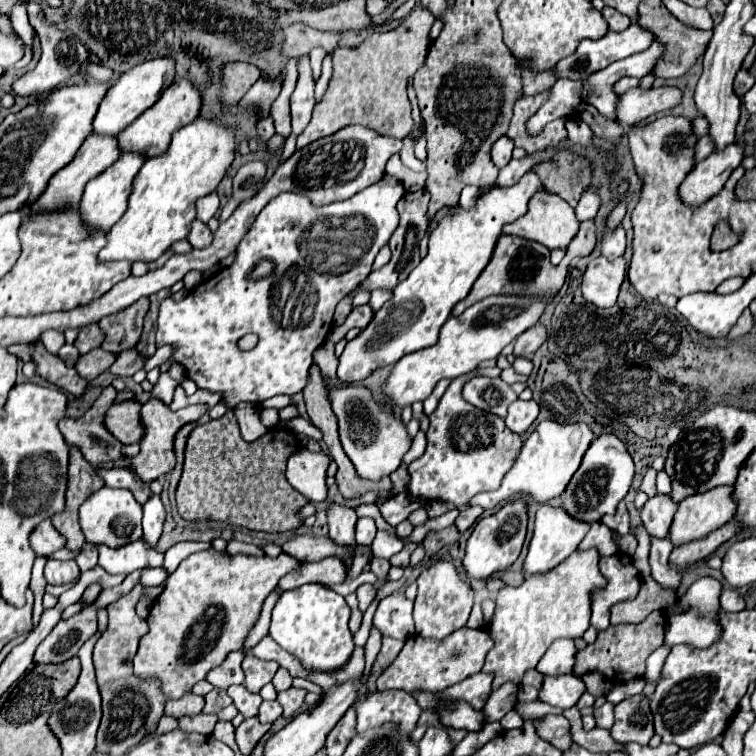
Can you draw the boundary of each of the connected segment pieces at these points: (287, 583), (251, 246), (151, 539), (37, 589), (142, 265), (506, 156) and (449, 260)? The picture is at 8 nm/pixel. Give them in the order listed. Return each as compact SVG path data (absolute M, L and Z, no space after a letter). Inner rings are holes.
M328 556L320 562L302 562L300 568L294 568L286 576L280 578L278 588L282 590L294 590L302 584L320 582L320 584L340 584L346 580L346 568L340 564L336 556Z
M384 176L380 182L364 188L352 198L326 206L314 206L306 196L294 192L282 192L272 198L262 208L248 234L240 240L236 258L228 268L190 290L184 300L174 302L172 298L164 298L160 302L160 314L156 322L156 348L166 344L176 348L172 356L160 366L160 372L168 372L172 362L182 364L186 378L190 378L198 390L218 392L222 396L220 402L228 408L236 408L238 402L264 402L276 394L294 396L302 392L308 384L312 354L326 340L336 304L366 280L366 276L372 272L372 262L378 250L388 244L392 232L396 230L396 204L402 196L404 188L400 180L394 176ZM362 218L370 222L370 228L362 228ZM262 260L270 260L272 270L256 276L256 266ZM280 288L284 288L286 304L272 304L272 292L280 292ZM248 332L258 334L260 342L254 350L242 352L238 348L238 340Z
M152 496L152 500L148 500L148 504L144 504L144 518L142 518L142 526L144 526L142 540L150 548L156 548L156 542L162 534L164 518L166 518L166 512L160 502L160 496Z
M37 557L33 569L30 582L30 589L34 594L34 606L33 606L33 629L37 626L41 614L44 610L42 605L42 598L45 593L46 580L44 578L43 570L44 566L48 562L46 557Z
M168 250L160 258L158 258L158 260L152 262L134 262L131 267L131 274L134 276L142 276L150 270L160 268L160 266L163 266L170 256L173 256L173 252Z
M502 136L500 140L496 140L494 142L494 146L492 146L492 162L498 166L498 168L502 168L502 166L506 166L510 160L512 160L512 150L514 150L514 144L512 144L512 140L508 140L506 136Z
M530 172L524 174L514 186L496 186L482 194L470 210L464 210L462 206L450 208L430 234L426 258L404 282L394 288L394 298L374 314L366 330L346 344L338 364L338 378L346 384L354 384L368 378L382 366L396 364L410 352L434 346L438 342L438 332L448 320L452 308L468 296L472 284L490 262L504 224L524 216L528 212L530 198L540 192L540 188L540 178Z

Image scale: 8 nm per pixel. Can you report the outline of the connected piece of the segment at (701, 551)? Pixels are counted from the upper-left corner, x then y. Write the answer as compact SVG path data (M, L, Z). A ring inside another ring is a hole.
M732 520L732 522L724 524L722 528L710 532L708 536L704 536L700 540L694 540L694 542L688 542L688 544L682 544L682 546L674 546L672 552L670 552L670 564L678 566L678 568L692 566L698 560L708 558L720 544L728 542L738 532L740 532L740 522Z

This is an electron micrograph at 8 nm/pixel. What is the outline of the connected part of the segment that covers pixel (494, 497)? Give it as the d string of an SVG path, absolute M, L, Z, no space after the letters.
M544 420L536 426L536 430L530 434L530 438L524 442L514 466L504 476L500 488L490 492L480 492L474 498L468 500L468 506L482 506L484 510L492 510L498 504L510 502L516 496L532 496L536 502L546 502L554 496L560 496L574 472L578 470L584 452L592 444L594 434L586 424L570 424L562 426L552 420Z

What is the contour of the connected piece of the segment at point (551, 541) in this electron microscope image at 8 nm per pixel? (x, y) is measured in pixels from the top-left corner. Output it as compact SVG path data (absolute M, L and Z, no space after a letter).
M540 506L540 510L536 512L536 522L534 522L534 534L528 546L528 554L522 566L524 576L534 576L534 574L544 574L552 568L556 568L562 560L566 560L582 542L582 538L586 536L590 524L580 524L580 520L572 520L564 508L552 508L552 506Z

